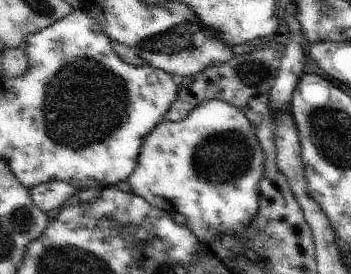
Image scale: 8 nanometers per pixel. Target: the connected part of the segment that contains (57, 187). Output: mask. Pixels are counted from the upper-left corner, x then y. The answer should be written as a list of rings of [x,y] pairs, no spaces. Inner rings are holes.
[[[60,180],[38,184],[38,186],[30,188],[29,191],[34,204],[44,212],[50,212],[54,208],[62,208],[64,202],[78,193],[74,186]]]

